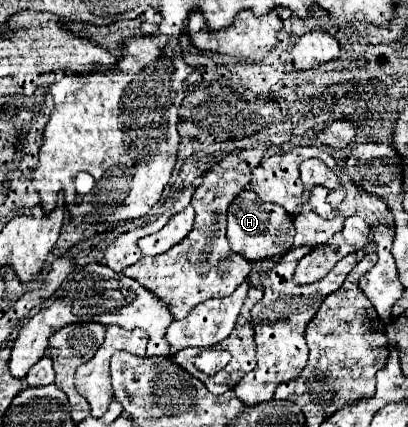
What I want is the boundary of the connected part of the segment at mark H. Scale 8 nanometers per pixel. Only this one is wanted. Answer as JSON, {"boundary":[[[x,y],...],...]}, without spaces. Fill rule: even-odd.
{"boundary":[[[242,191],[228,209],[228,243],[234,253],[240,253],[248,261],[262,261],[278,257],[290,251],[294,239],[292,217],[274,203],[264,203],[254,191]]]}

